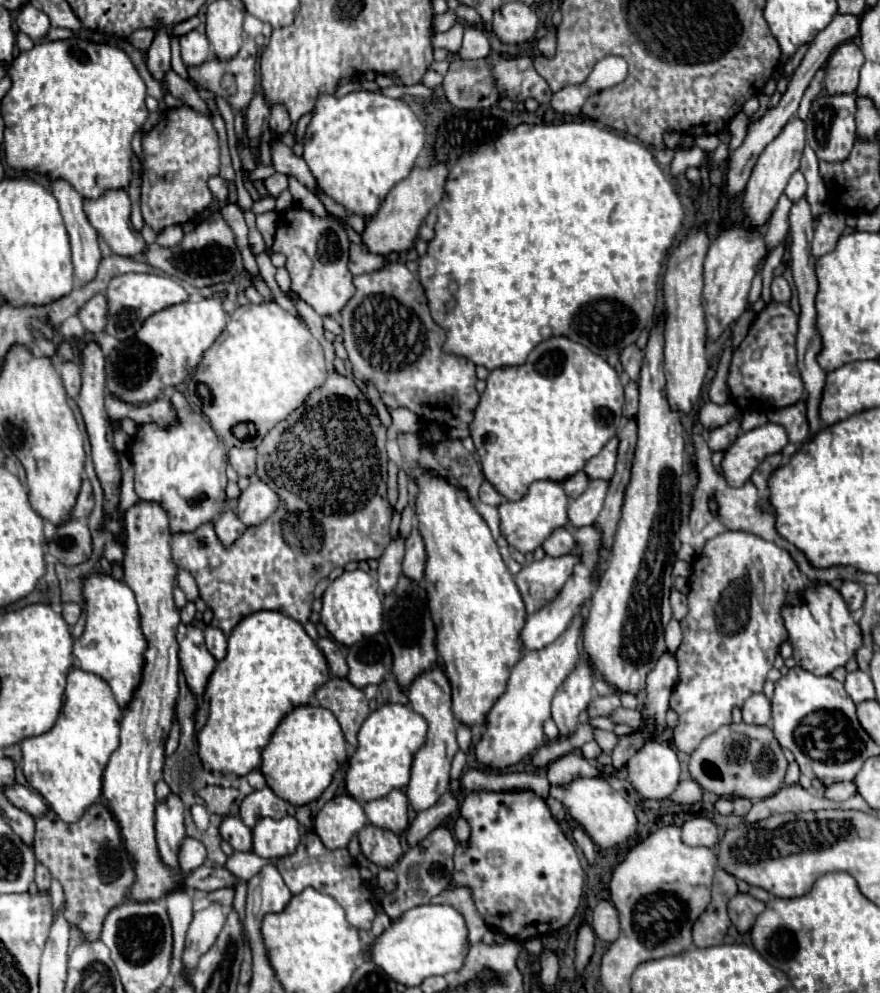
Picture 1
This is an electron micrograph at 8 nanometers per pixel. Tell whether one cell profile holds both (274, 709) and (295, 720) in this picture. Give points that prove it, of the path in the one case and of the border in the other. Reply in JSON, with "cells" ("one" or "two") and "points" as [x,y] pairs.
{"cells":"two","points":[[259,769],[262,762],[262,753],[270,742],[274,731],[282,722],[282,719],[296,707],[309,705],[312,702]]}

